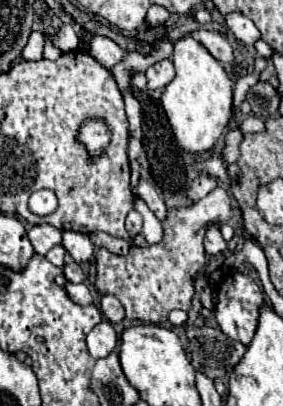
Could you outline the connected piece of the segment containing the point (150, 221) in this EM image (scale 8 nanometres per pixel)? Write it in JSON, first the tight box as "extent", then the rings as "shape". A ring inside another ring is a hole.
{"extent":[134,194,162,244],"shape":[[[134,194],[134,208],[142,214],[144,218],[144,226],[142,226],[142,236],[148,244],[158,244],[162,240],[162,226],[160,226],[160,220],[154,216],[154,212],[146,206],[146,202]]]}

